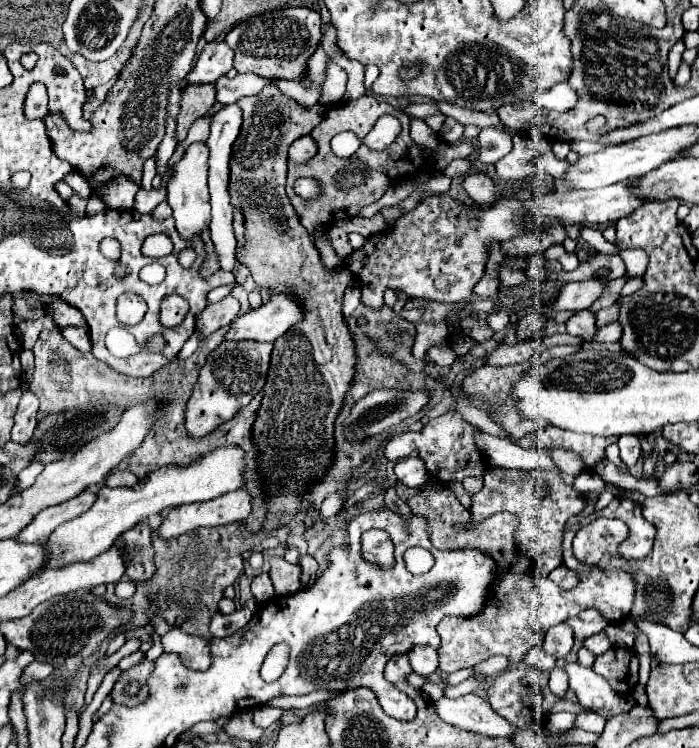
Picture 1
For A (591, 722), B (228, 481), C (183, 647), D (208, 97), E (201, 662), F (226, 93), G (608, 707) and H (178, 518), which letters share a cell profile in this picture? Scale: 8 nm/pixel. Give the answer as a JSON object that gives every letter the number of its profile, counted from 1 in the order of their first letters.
{"A":1,"B":2,"C":3,"D":4,"E":3,"F":5,"G":6,"H":7}

